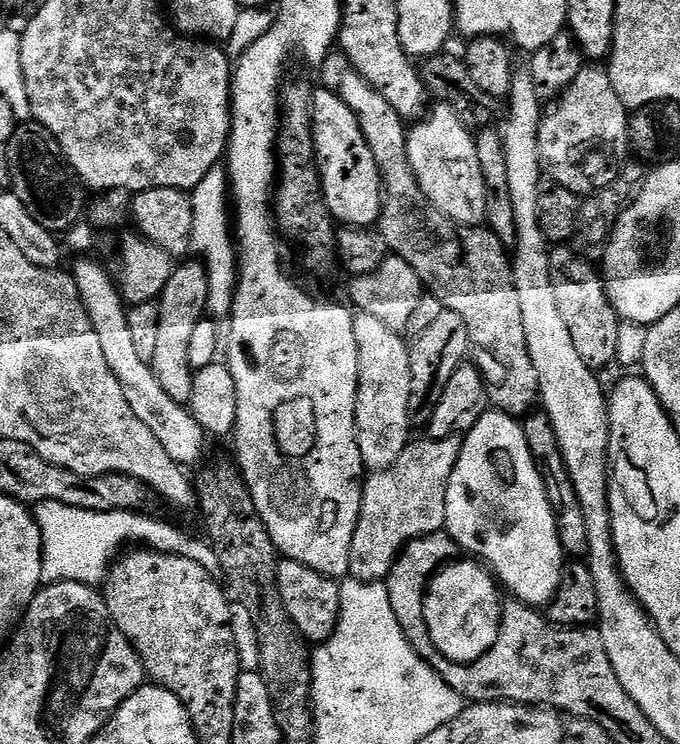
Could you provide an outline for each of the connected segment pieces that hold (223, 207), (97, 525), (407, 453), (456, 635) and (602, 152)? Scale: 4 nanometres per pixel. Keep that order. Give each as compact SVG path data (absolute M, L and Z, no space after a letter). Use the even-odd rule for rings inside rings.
M217 166L198 182L196 188L191 189L192 209L194 210L194 230L192 231L192 247L198 253L199 259L205 268L208 269L208 285L210 286L210 297L213 301L231 301L238 279L238 248L234 243L233 233L230 231L230 181L227 171L223 167Z
M46 502L37 504L34 508L36 524L40 527L40 537L42 538L42 581L44 584L57 584L63 580L78 582L79 584L91 584L93 586L103 585L110 565L117 559L119 550L123 544L128 546L143 546L148 550L165 552L171 556L181 556L190 558L198 562L216 578L221 575L220 563L214 554L212 545L200 540L187 540L178 529L172 524L167 524L164 520L147 520L147 515L134 512L91 512L90 510L78 510L74 506L62 506L62 502Z
M461 437L441 440L413 439L398 454L398 462L381 472L371 473L365 479L358 526L354 542L350 542L351 579L365 582L387 581L400 552L414 538L422 538L444 528L446 518L446 490L450 474L458 462Z
M465 561L449 563L432 577L424 596L424 617L435 648L448 660L469 665L479 661L497 640L503 607L493 575L479 563Z
M585 66L563 96L543 113L538 130L540 167L547 179L579 198L613 187L620 176L624 155L629 155L628 117L630 109L618 98L614 82L600 66Z

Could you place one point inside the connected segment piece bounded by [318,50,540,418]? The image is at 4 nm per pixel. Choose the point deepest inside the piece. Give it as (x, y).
(468, 270)

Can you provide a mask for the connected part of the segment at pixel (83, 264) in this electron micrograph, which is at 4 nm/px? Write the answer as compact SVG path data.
M82 256L71 269L70 275L78 287L79 298L82 299L83 309L94 326L94 334L98 334L98 343L102 346L102 354L110 366L114 378L118 378L118 386L122 386L122 394L126 394L126 402L130 402L130 410L146 422L146 430L162 442L166 454L181 466L196 464L204 452L206 433L200 429L191 411L185 405L175 404L158 386L154 378L154 370L149 361L138 358L134 341L130 335L130 322L127 318L126 304L117 289L111 275L107 274L89 257Z

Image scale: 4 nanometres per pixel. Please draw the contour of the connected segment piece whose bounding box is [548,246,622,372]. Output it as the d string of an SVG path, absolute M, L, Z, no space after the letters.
M568 246L553 247L548 257L550 282L554 288L554 302L558 302L558 314L562 314L562 322L566 322L574 348L582 360L588 368L600 372L602 368L615 363L618 330L622 320L608 301L601 273L596 268L595 272L591 266L587 259L581 259Z

